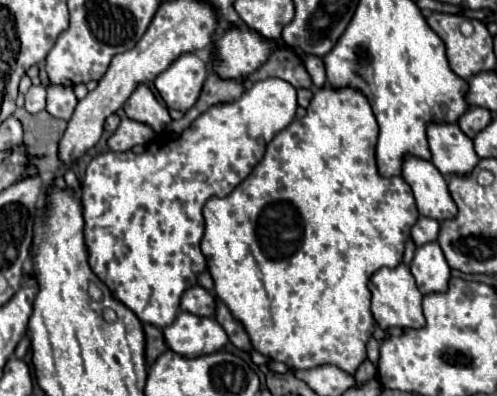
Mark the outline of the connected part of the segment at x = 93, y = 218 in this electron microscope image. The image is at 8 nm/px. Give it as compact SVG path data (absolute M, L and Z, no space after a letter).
M270 77L270 79L264 79L264 81L256 81L254 85L246 87L246 91L242 93L240 99L236 99L234 103L218 103L218 107L210 107L210 111L202 113L186 131L174 135L174 133L162 133L158 135L158 139L150 141L150 145L146 147L144 153L136 155L132 151L124 151L124 153L102 153L98 157L94 157L86 169L86 177L84 177L84 183L82 183L82 207L84 207L84 239L86 239L86 247L88 247L88 261L90 261L90 267L92 271L98 275L98 279L102 283L106 283L106 287L110 287L112 295L122 301L126 307L130 307L138 319L142 323L150 323L150 325L156 325L160 329L168 327L170 323L174 323L178 311L180 311L180 297L182 293L196 285L198 283L198 275L208 267L206 265L206 257L202 255L200 251L200 239L204 235L204 219L202 219L202 207L204 203L214 197L214 195L230 195L230 191L234 191L234 187L238 187L238 183L242 179L246 179L246 175L250 175L250 171L258 165L258 161L262 159L270 139L286 129L290 125L290 121L294 119L296 115L296 89L286 83L284 79L278 79L278 77Z

